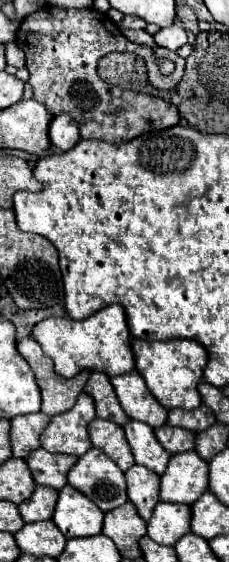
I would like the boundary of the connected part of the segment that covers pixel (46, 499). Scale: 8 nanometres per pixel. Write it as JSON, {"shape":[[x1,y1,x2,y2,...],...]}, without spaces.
{"shape":[[36,485,32,497,28,501,18,505,24,523,52,519,56,499,58,499,58,491,54,491,52,487,40,487,40,485]]}

